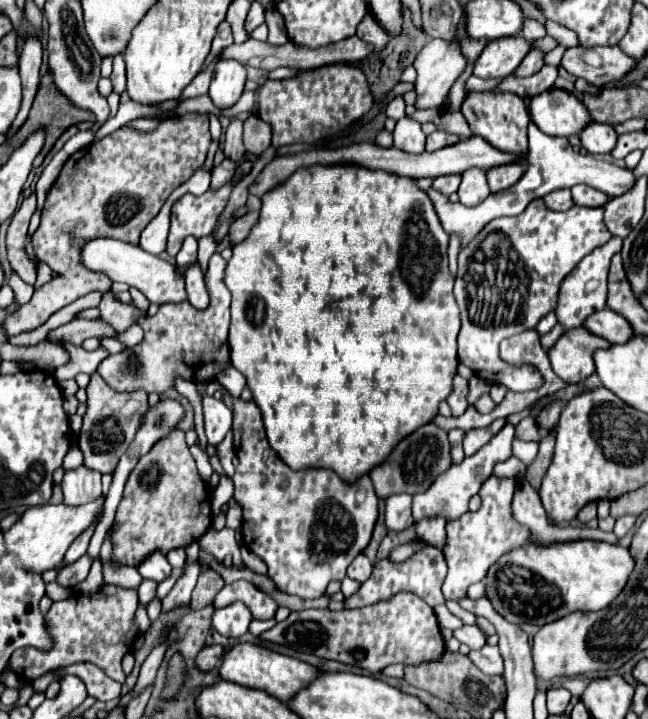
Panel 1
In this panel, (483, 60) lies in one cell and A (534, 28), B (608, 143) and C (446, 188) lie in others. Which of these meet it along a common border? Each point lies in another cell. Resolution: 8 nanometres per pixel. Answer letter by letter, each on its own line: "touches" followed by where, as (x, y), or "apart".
A: touches (525, 38)
B: apart
C: apart

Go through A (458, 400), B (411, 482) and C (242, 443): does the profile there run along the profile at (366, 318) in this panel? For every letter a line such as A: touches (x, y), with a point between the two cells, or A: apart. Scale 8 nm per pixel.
A: touches (452, 385)
B: touches (397, 442)
C: touches (302, 467)

